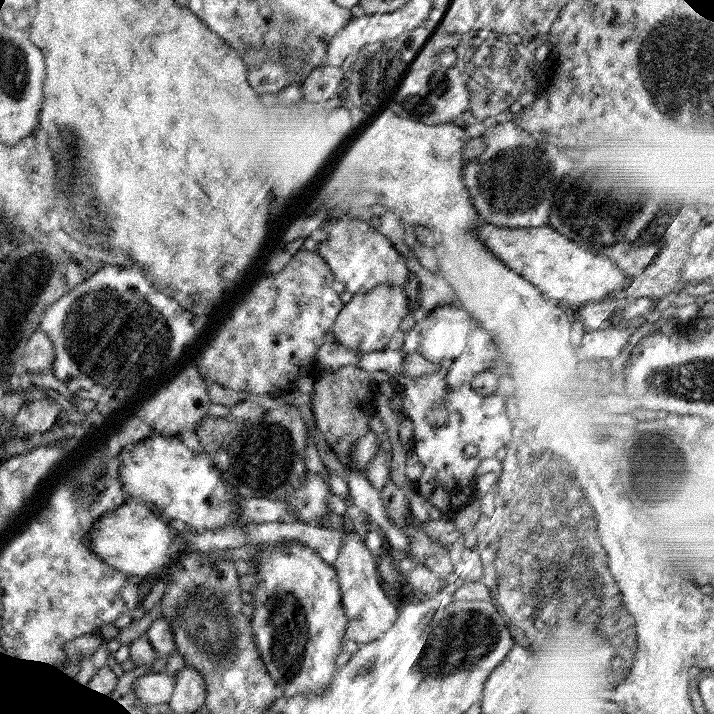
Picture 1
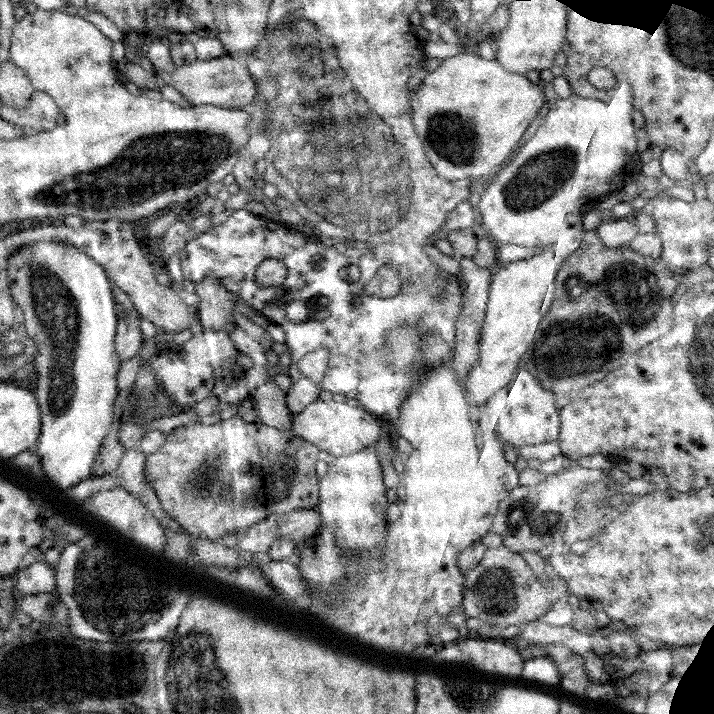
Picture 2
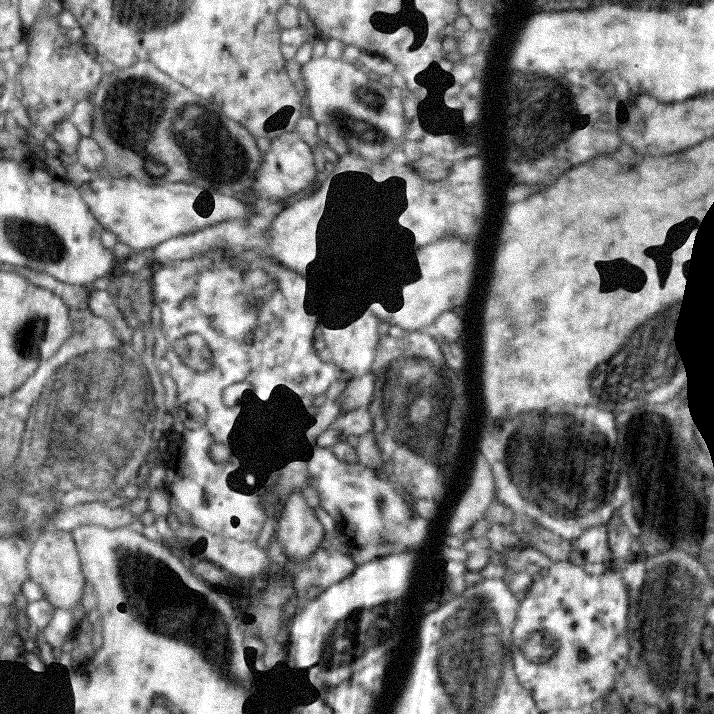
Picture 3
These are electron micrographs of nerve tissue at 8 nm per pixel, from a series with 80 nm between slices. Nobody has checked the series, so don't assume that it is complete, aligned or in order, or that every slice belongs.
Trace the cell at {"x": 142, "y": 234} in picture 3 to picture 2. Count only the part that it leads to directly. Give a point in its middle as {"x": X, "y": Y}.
{"x": 516, "y": 292}

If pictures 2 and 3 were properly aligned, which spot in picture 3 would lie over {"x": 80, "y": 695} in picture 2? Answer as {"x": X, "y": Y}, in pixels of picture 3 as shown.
{"x": 687, "y": 469}

